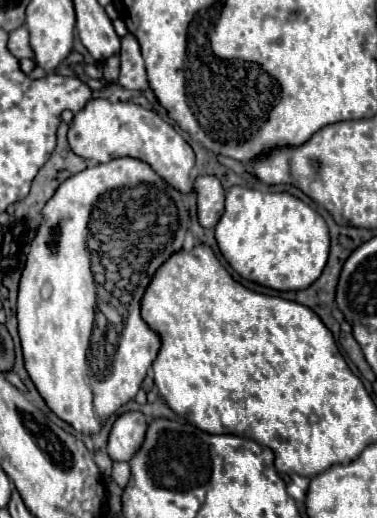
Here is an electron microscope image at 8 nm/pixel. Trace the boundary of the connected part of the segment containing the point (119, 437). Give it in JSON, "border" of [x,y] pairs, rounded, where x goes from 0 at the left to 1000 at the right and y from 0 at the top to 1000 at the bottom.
{"border":[[[337,795],[310,807],[300,819],[284,876],[305,892],[342,892],[353,876],[363,876],[363,861],[374,861],[374,846],[385,846],[390,807],[374,795]]]}

